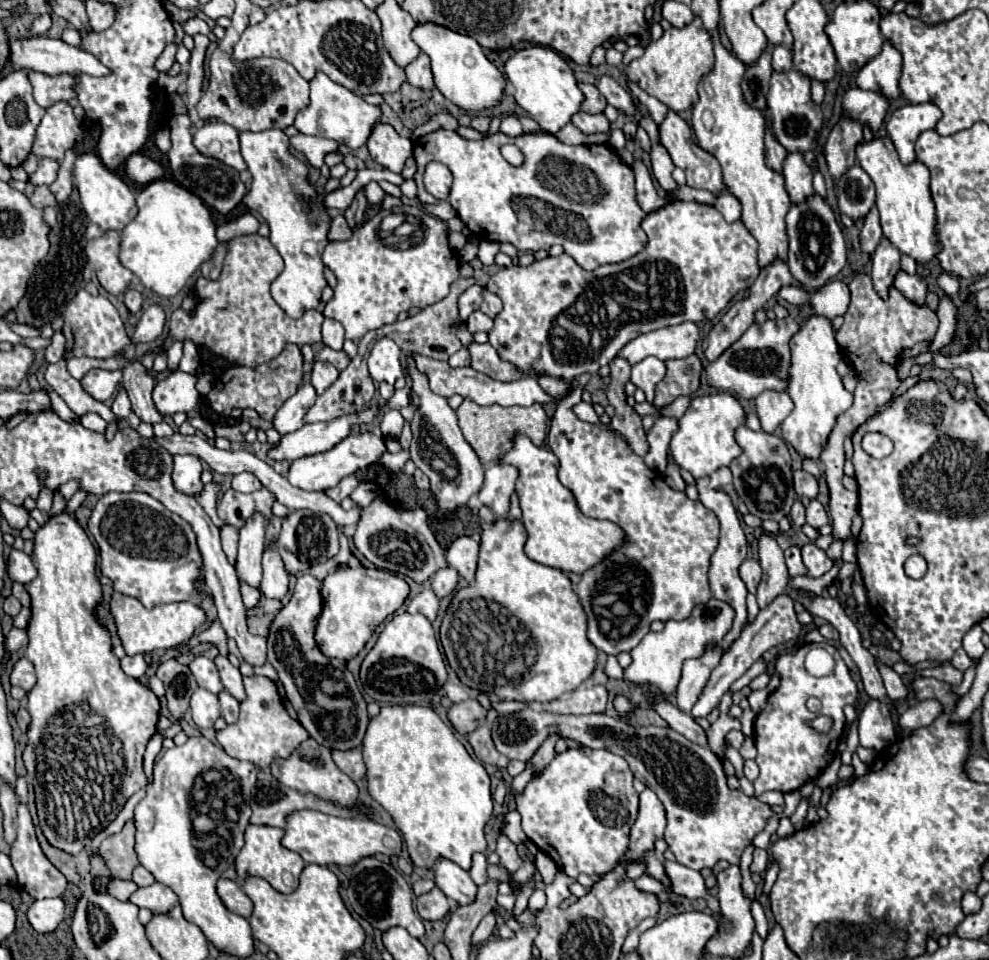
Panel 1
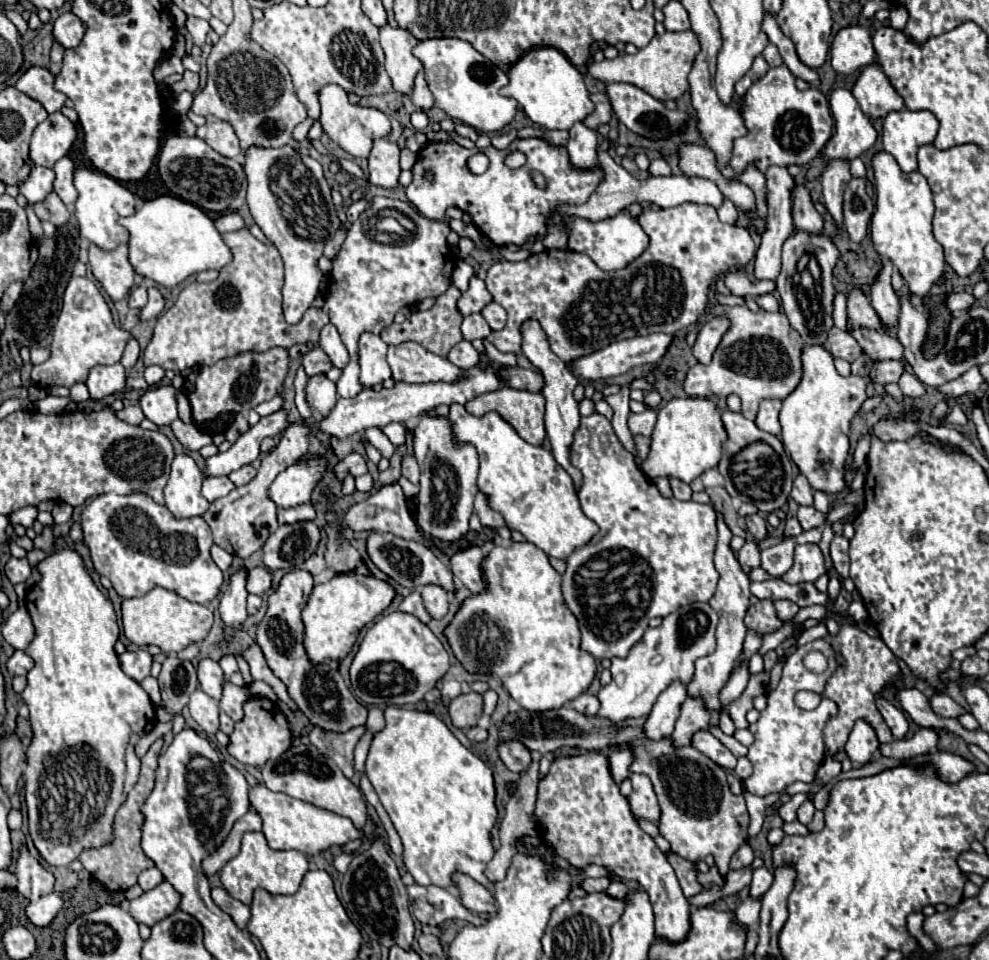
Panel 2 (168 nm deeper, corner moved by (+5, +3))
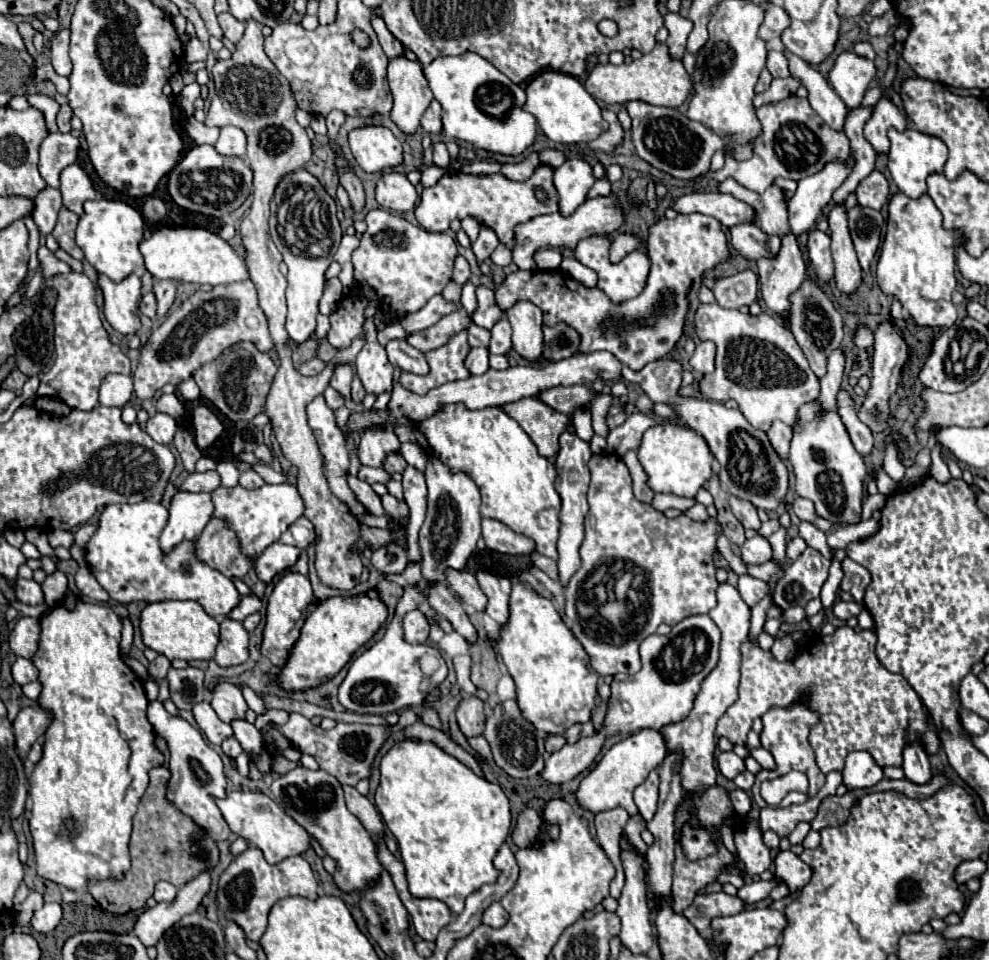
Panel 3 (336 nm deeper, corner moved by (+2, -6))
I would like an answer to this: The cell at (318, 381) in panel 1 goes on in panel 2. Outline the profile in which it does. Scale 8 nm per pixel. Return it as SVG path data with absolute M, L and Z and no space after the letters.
M314 375L308 379L308 385L304 389L306 393L306 401L312 407L314 413L318 413L318 417L326 417L336 401L338 401L338 393L336 393L336 385L326 377L326 375Z

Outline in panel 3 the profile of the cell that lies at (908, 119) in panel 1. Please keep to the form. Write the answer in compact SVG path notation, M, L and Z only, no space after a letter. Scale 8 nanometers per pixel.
M895 128L889 130L889 140L891 140L891 148L889 148L889 172L891 178L895 180L897 188L909 196L909 198L919 198L921 194L927 192L927 184L925 178L933 172L941 172L943 164L947 160L947 146L941 138L937 136L929 136L923 134L919 130L907 128L905 132L897 132Z

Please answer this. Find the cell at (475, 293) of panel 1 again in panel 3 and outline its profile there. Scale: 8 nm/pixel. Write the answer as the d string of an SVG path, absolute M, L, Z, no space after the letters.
M479 286L477 288L477 310L471 314L471 320L477 324L477 326L483 326L487 330L493 328L493 324L503 316L503 312L499 310L499 306L495 304L495 296L493 296L493 290L491 288L485 288L485 286Z

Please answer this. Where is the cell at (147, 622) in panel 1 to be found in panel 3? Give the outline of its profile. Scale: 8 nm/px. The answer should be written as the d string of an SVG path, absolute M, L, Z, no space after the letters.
M163 600L147 604L139 616L139 628L143 644L169 660L209 660L215 656L215 646L219 642L219 624L191 600Z

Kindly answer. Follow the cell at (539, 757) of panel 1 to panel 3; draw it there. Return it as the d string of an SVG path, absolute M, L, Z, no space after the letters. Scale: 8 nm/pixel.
M525 808L519 816L517 816L517 824L511 832L511 840L515 846L519 848L527 848L533 844L533 840L537 838L541 830L541 816L537 810L533 808Z

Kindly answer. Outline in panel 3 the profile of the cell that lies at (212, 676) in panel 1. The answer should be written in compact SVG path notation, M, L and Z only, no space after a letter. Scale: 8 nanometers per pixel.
M221 680L211 692L211 708L217 712L217 716L223 722L231 722L235 718L245 716L247 704L243 700L241 690L235 684L231 684L227 680Z

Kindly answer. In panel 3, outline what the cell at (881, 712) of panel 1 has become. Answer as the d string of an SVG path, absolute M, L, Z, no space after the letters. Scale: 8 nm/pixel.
M851 752L845 758L843 784L849 788L871 788L883 778L883 770L877 768L877 762L869 752Z

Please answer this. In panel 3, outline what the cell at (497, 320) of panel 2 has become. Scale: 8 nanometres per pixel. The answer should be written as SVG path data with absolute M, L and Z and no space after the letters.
M505 316L491 328L491 346L489 352L493 354L505 354L511 350L511 328L509 328L509 320L505 320Z

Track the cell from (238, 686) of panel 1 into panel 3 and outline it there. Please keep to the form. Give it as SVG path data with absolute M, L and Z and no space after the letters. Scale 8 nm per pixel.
M237 718L237 720L231 722L231 726L233 726L233 732L235 732L235 738L243 746L243 752L247 752L247 754L249 752L251 754L259 754L261 752L261 748L263 748L263 736L261 736L261 732L251 722Z

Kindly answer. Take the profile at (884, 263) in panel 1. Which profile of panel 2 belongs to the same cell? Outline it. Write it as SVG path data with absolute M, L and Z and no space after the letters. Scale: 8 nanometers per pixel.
M884 263L882 273L878 275L878 281L872 285L872 295L870 303L880 317L884 329L894 335L894 327L898 325L898 315L900 315L900 301L890 285L890 275L892 275L892 263Z

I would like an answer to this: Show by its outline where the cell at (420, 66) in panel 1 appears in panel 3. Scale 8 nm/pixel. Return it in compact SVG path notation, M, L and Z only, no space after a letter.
M433 100L421 118L421 128L429 134L437 134L441 132L441 126L443 126L441 124L441 104Z

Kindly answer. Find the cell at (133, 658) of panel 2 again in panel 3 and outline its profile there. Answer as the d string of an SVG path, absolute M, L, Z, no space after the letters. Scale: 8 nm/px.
M157 656L153 662L149 662L147 672L149 672L149 676L153 676L153 678L161 680L161 678L165 678L165 674L167 674L169 666L171 666L171 664L169 664L169 660L167 660L165 656Z

